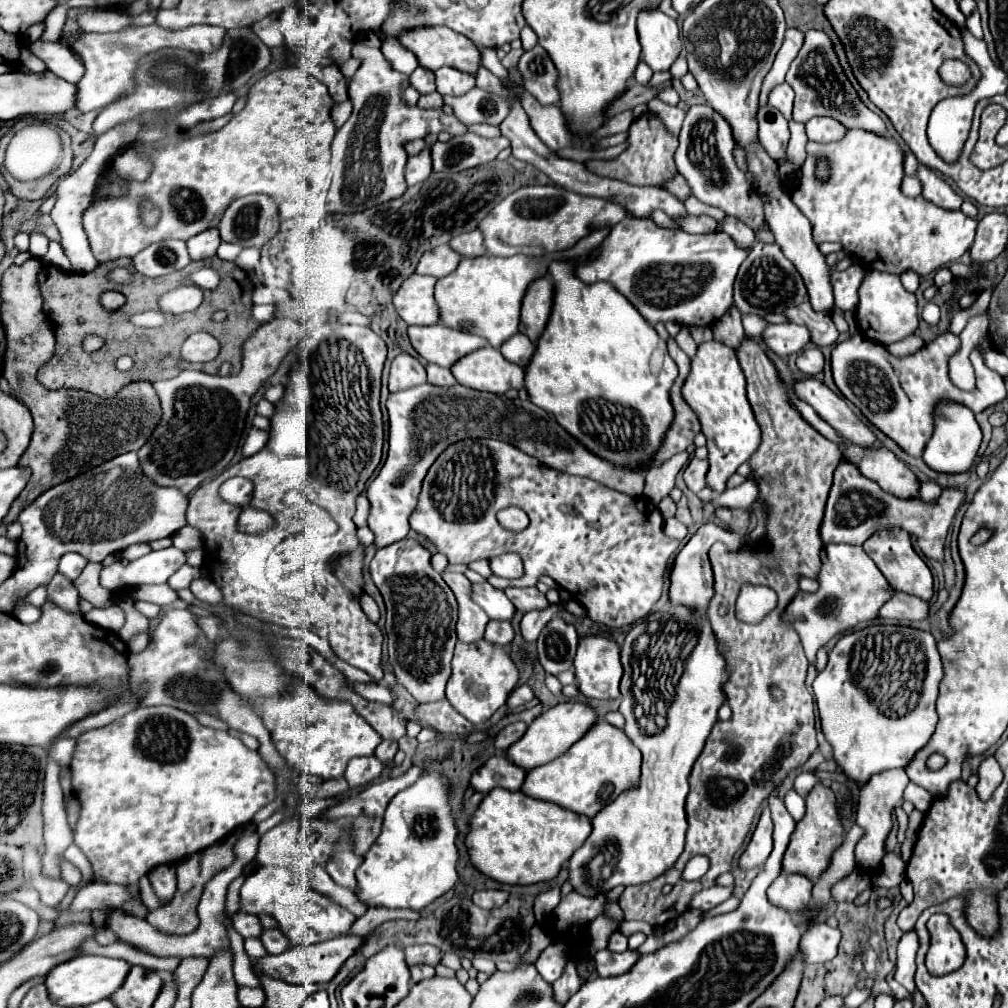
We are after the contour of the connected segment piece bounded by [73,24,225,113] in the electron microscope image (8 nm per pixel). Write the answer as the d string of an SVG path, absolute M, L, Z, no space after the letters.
M145 25L142 27L128 27L116 33L83 33L79 39L73 39L73 47L81 53L85 63L85 75L77 83L75 93L75 107L81 113L103 109L105 105L113 103L115 99L127 95L135 87L135 69L139 59L145 53L165 49L165 47L179 47L189 49L195 53L211 53L223 41L225 29L213 25L193 25L181 31L167 31L159 25Z

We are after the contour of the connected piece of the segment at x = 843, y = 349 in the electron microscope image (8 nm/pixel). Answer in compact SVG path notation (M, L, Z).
M951 333L939 335L913 355L893 357L883 345L863 339L863 335L849 337L835 345L831 353L833 381L839 391L849 399L879 431L893 439L911 457L921 457L927 441L935 429L935 409L941 401L953 401L979 413L1005 399L1003 377L985 365L985 353L993 349L993 341L985 335L971 351L971 363L975 367L977 387L973 391L957 389L947 375L947 361L959 349L959 337Z

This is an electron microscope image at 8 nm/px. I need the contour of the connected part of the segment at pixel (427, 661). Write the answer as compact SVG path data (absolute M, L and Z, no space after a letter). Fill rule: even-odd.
M401 539L379 549L369 571L385 599L389 663L397 683L419 703L443 699L445 683L451 675L453 647L457 643L457 599L451 587L431 567L431 553L415 539Z

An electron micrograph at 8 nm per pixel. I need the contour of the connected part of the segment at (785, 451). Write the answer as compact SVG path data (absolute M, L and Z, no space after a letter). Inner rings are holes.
M745 339L737 357L747 379L749 405L761 427L761 445L749 459L749 479L755 481L759 489L755 503L761 503L767 513L765 535L761 539L761 549L757 545L743 545L731 551L723 543L715 543L709 551L715 575L715 595L709 603L707 617L715 633L721 637L721 647L731 667L727 701L733 717L715 723L703 753L691 771L691 791L685 803L689 829L683 853L665 875L659 875L645 885L631 885L621 893L625 919L641 919L653 927L661 927L679 917L697 891L713 887L721 873L733 869L733 857L741 849L757 809L817 749L813 695L805 687L807 657L799 635L783 613L799 591L799 579L817 579L819 575L825 503L833 483L833 471L843 457L833 441L807 425L789 405L787 391L783 389L773 363L765 355L763 343ZM745 583L767 585L779 597L777 607L759 625L749 625L735 617L735 601ZM773 687L783 691L781 699L773 697ZM697 855L709 857L711 867L701 879L685 881L683 869L687 861ZM665 883L673 885L669 895L661 895Z

